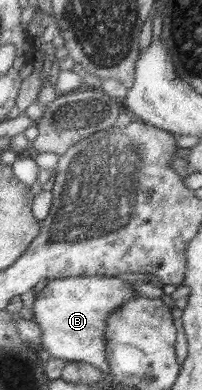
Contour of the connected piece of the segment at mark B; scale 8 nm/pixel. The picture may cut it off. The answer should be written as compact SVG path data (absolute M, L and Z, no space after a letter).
M68 276L48 282L40 292L35 293L32 305L32 313L34 313L32 319L41 331L37 349L45 349L50 356L64 359L66 362L86 362L105 374L110 370L106 363L106 339L104 339L106 318L110 316L112 310L118 310L122 303L135 295L138 293L132 289L131 284L116 276Z

